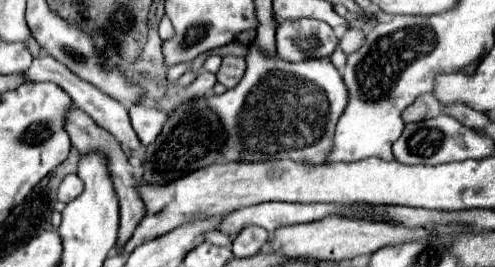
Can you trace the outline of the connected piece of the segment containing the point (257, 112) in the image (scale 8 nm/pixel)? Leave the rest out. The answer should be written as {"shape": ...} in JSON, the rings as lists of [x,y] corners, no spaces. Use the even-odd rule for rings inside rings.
{"shape":[[[249,44],[247,46],[247,54],[245,54],[245,62],[247,62],[247,70],[245,70],[245,76],[243,80],[227,90],[225,94],[221,96],[209,96],[209,108],[213,108],[219,116],[221,116],[221,122],[225,124],[225,132],[229,136],[229,140],[225,142],[225,160],[279,160],[279,158],[291,158],[291,160],[297,160],[297,162],[305,162],[305,164],[319,164],[319,162],[325,162],[327,156],[331,154],[333,150],[333,136],[335,136],[335,124],[339,120],[339,116],[343,114],[343,110],[347,108],[347,102],[349,102],[349,90],[343,82],[343,76],[341,72],[333,66],[333,62],[329,58],[309,58],[309,60],[301,60],[301,62],[287,62],[279,56],[265,56],[257,44]]]}

